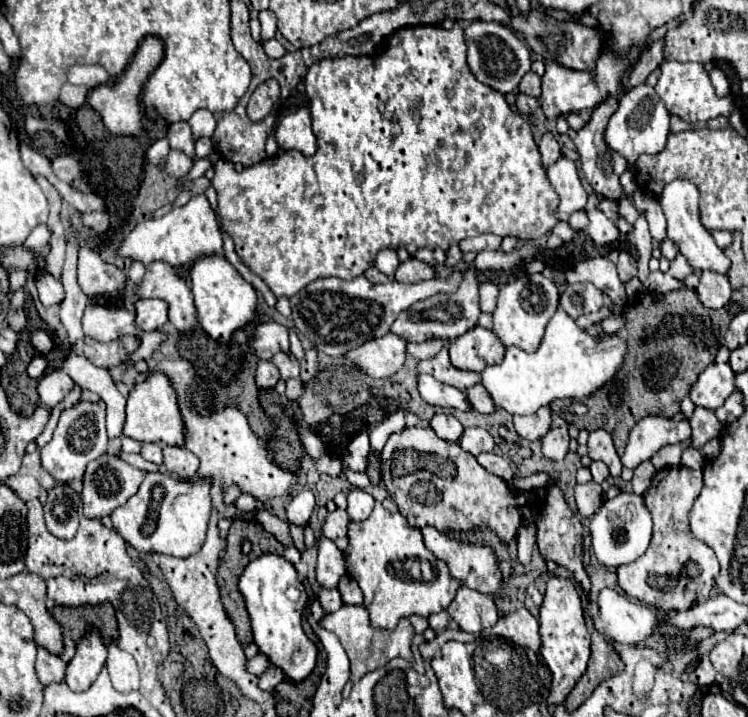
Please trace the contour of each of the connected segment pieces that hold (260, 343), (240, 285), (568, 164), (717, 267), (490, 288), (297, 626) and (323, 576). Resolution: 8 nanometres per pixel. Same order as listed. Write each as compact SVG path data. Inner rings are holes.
M268 321L256 327L254 351L258 359L272 359L278 351L288 351L288 329L280 323Z
M214 253L198 257L190 273L190 289L194 293L200 327L218 343L228 343L234 331L244 329L256 317L256 289L242 279L242 275L230 265L230 261L224 255Z
M560 157L552 167L548 167L546 175L548 175L554 191L560 197L556 219L558 221L568 221L568 217L574 211L584 209L584 205L588 201L588 193L584 191L582 183L580 183L576 165L574 165L574 161L570 161L566 157Z
M676 179L672 183L668 183L658 199L666 219L668 219L668 237L680 247L680 253L688 259L688 263L694 269L708 269L720 275L728 275L730 271L730 259L726 257L726 253L716 245L716 241L712 239L712 235L702 227L700 217L698 217L698 189L696 185L692 185L690 181L682 181Z
M482 283L480 285L480 309L484 313L492 313L494 311L496 297L498 297L498 287L494 283Z
M260 555L244 569L240 577L240 593L246 601L258 651L264 653L274 667L280 667L288 681L300 683L306 679L316 665L316 645L302 629L302 611L308 597L304 585L298 581L294 565L280 555Z
M320 537L318 539L318 565L316 565L318 583L322 587L334 589L342 575L346 575L342 551L330 539Z

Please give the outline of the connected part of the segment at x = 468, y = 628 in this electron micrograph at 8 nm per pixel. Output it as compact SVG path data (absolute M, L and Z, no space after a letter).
M460 587L456 591L456 597L446 611L466 633L480 633L498 621L494 599L478 591L470 591L468 587Z

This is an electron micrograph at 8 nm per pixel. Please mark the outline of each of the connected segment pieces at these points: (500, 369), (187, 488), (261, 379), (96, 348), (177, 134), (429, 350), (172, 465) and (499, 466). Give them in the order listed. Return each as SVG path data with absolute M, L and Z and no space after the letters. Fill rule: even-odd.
M558 304L554 317L550 319L550 323L546 327L546 335L534 353L526 353L518 347L508 347L502 363L486 367L480 375L482 375L482 385L490 391L490 397L494 399L496 407L500 407L512 415L516 415L516 413L518 415L532 415L540 407L550 405L554 399L582 401L586 397L592 397L600 387L608 385L616 377L616 373L620 371L620 367L626 361L626 351L628 351L628 343L622 337L608 335L608 333L590 335L588 331L580 329L574 323L574 319Z
M146 473L140 489L110 517L114 529L134 549L144 553L164 553L172 557L190 557L204 543L210 521L210 485L186 483L162 473Z
M258 361L256 369L256 385L258 387L274 387L280 381L280 373L272 361Z
M84 337L84 339L76 341L74 345L68 345L70 351L84 355L96 367L106 367L106 369L122 365L136 347L138 347L138 337L116 339L110 343L100 343L96 339Z
M186 121L172 123L168 129L168 139L170 139L172 149L178 149L178 151L186 153L192 161L198 161L198 157L194 153L194 137L192 137L190 125Z
M430 339L430 341L422 341L422 343L408 343L406 349L416 359L430 359L448 343L450 343L448 339Z
M164 447L164 465L182 479L190 479L198 471L198 457L186 447Z
M480 453L480 455L478 455L478 463L480 463L484 469L488 469L490 473L500 475L502 479L512 479L512 477L514 477L514 471L512 471L512 467L508 465L508 461L506 461L504 457L496 455L496 453Z

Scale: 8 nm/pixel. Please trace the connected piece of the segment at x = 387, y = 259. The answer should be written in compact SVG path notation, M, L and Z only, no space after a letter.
M386 247L386 249L380 249L378 255L376 255L376 263L374 263L384 275L388 275L390 279L394 277L394 271L398 269L400 265L400 259L398 259L398 253L396 249L392 247Z

